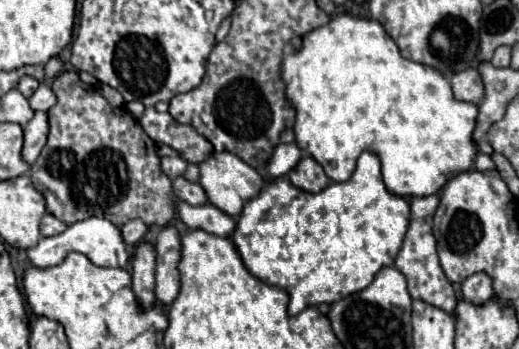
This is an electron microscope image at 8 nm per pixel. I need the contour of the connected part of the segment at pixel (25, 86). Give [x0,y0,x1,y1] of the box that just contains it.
[18,76,38,98]

